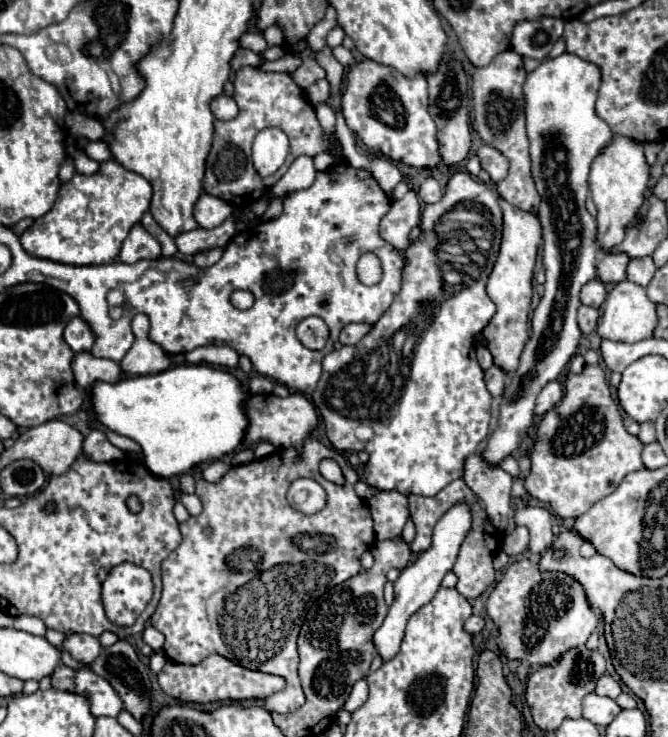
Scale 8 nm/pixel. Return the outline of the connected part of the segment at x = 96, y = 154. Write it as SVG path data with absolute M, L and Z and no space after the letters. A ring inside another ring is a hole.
M92 141L92 153L88 153L90 159L102 163L102 161L108 161L112 157L110 153L110 147L106 141Z

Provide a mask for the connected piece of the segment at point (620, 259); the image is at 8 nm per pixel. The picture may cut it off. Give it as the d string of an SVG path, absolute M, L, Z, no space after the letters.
M610 253L598 257L598 277L602 283L626 281L626 267L630 257L626 253Z

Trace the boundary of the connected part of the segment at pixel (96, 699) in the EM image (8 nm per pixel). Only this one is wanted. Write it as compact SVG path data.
M90 669L76 671L76 693L90 701L90 711L94 717L116 717L122 709L122 699L112 689L112 685L106 679L94 675Z

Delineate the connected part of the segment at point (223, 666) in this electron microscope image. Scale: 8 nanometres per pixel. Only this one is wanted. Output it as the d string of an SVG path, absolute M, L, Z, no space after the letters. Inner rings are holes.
M216 653L208 655L198 665L182 665L182 663L166 661L162 671L158 673L158 683L168 695L182 699L182 701L198 701L198 703L220 701L220 699L234 699L234 701L238 701L238 699L262 699L262 697L276 693L284 687L282 677L246 669L246 667L236 665L230 659L216 655Z

